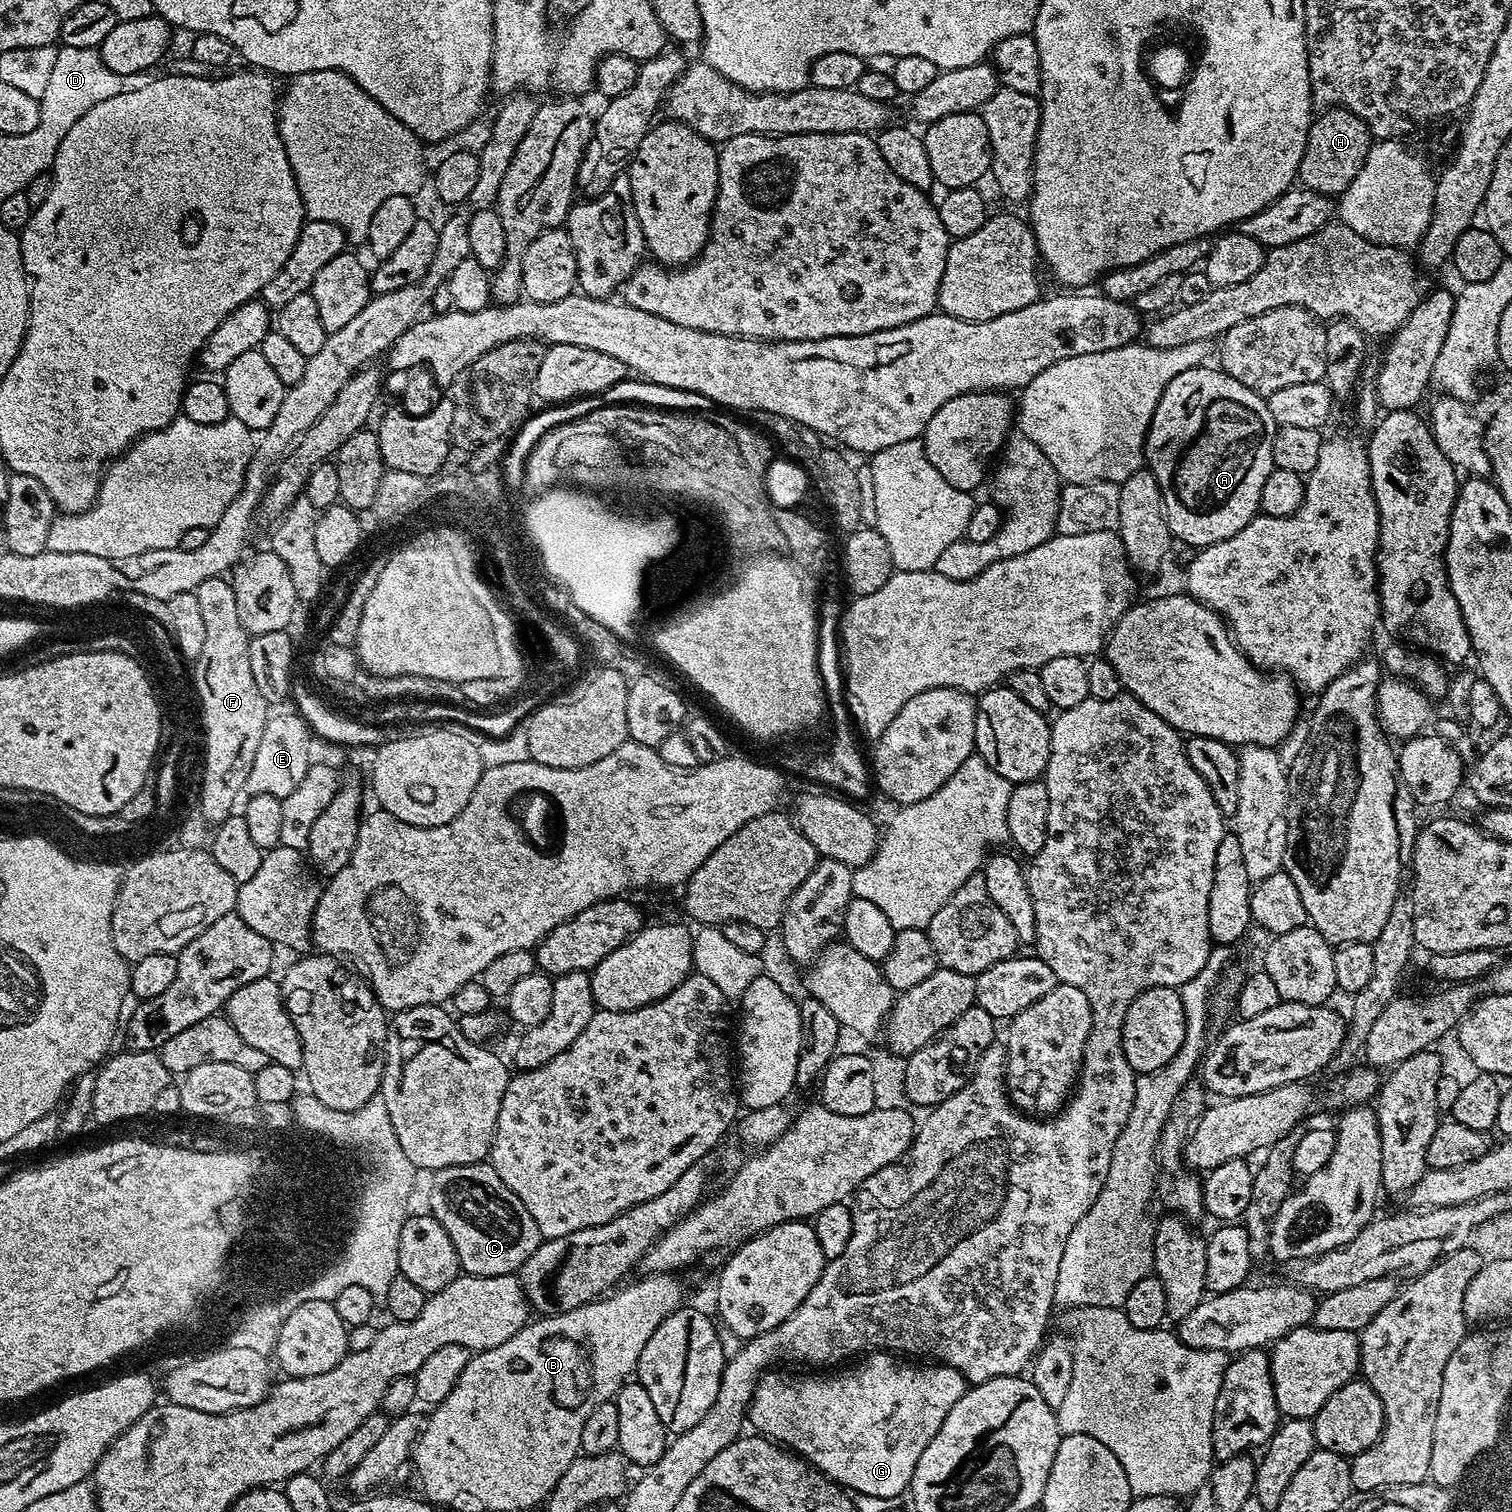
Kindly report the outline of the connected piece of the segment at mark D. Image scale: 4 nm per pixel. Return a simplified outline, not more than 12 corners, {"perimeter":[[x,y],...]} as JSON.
{"perimeter":[[59,47],[40,140],[56,144],[87,111],[124,90],[99,51]]}

